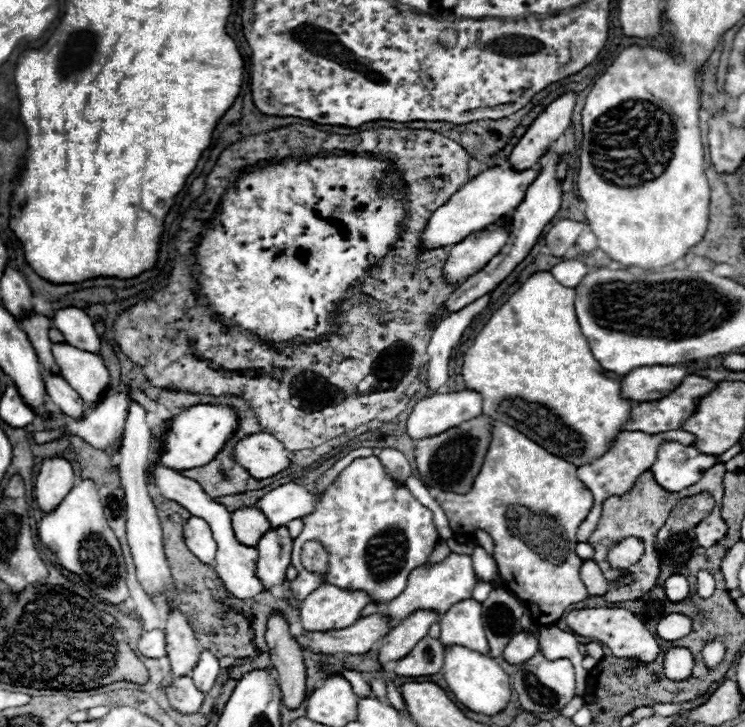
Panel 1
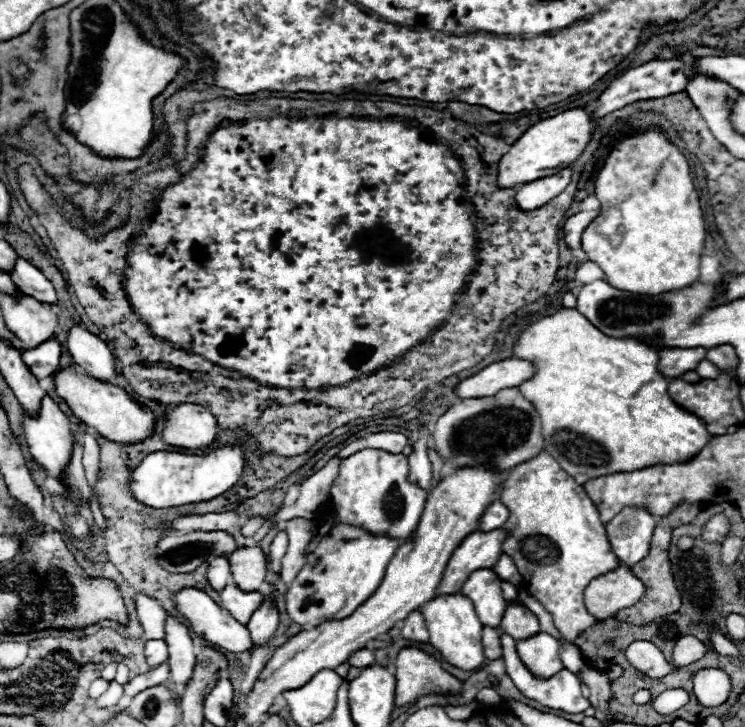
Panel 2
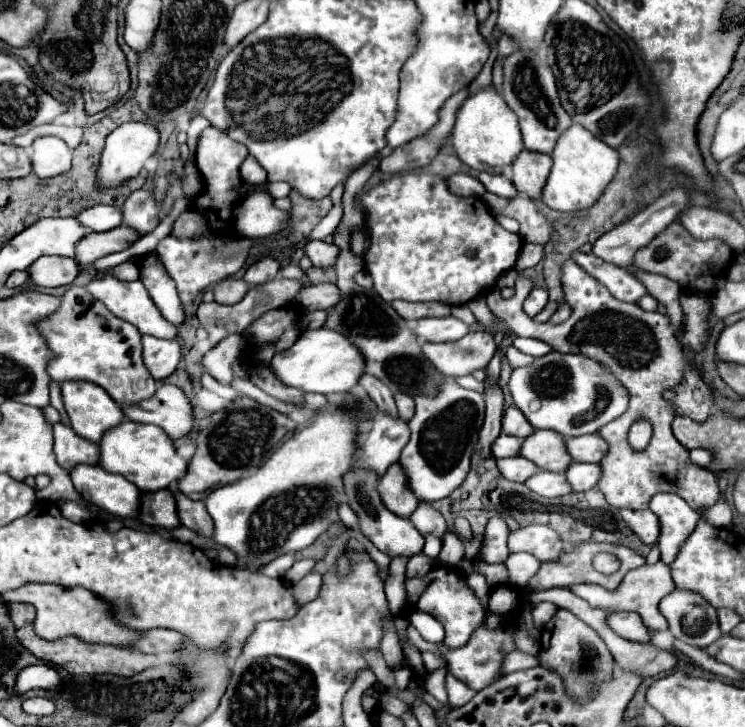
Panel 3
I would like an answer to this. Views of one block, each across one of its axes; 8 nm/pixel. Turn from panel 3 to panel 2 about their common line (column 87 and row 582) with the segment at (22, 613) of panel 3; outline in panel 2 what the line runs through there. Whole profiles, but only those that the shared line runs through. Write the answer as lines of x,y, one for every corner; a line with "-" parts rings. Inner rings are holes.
680,502
668,516
660,518
656,528
654,528
654,534
652,534
652,542
650,542
650,552
648,556
634,564
630,570
636,578
640,578
646,586
646,592
644,596
640,598
640,602
636,602
634,606
630,608
624,608
620,610
620,614
616,614
618,620
624,620
624,622
632,622
632,624
646,624
646,622
652,622
654,618
658,616
666,616
666,614
672,614
680,608
682,604
682,598
680,598
680,592
676,590
674,586
674,578
672,578
672,572
670,572
670,560
668,560
668,548
670,548
670,536
672,536
672,528
680,526
682,520
692,520
696,514
700,514
704,508
704,504
688,504
688,502

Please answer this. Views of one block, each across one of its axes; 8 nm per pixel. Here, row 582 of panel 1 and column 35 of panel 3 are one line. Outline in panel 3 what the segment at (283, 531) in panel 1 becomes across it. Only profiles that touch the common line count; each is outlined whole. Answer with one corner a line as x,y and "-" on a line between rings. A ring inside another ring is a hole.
42,256
30,268
30,276
38,286
66,286
80,274
82,266
66,256

